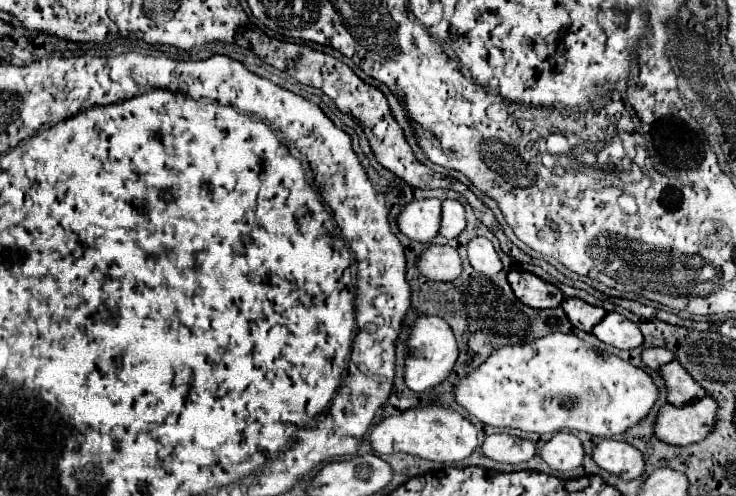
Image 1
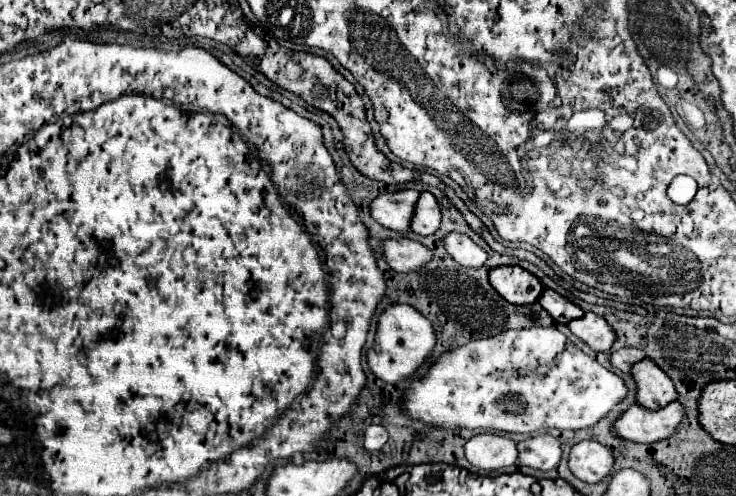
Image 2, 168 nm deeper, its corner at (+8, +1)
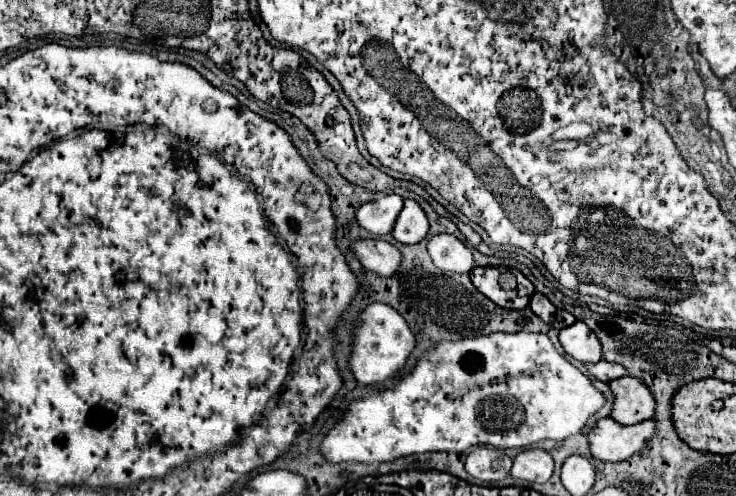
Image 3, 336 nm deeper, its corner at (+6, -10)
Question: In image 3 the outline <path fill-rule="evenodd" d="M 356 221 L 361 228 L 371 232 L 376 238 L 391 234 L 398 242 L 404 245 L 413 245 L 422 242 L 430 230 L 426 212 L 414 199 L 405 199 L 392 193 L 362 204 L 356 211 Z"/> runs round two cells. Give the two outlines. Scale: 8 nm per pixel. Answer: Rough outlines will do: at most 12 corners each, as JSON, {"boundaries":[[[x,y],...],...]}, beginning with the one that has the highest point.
{"boundaries":[[[392,193],[362,204],[361,228],[391,234],[405,198]],[[405,199],[393,238],[404,245],[422,242],[430,224],[414,199]]]}

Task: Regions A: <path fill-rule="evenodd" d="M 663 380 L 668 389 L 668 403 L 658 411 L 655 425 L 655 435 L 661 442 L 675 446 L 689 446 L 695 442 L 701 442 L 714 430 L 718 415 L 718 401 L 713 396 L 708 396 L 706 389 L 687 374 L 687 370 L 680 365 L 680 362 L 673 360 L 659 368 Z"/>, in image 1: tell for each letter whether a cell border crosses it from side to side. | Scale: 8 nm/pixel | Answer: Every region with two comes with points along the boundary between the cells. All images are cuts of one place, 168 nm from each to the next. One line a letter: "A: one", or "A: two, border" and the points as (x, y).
A: two, border (706, 396), (679, 406), (668, 403)

